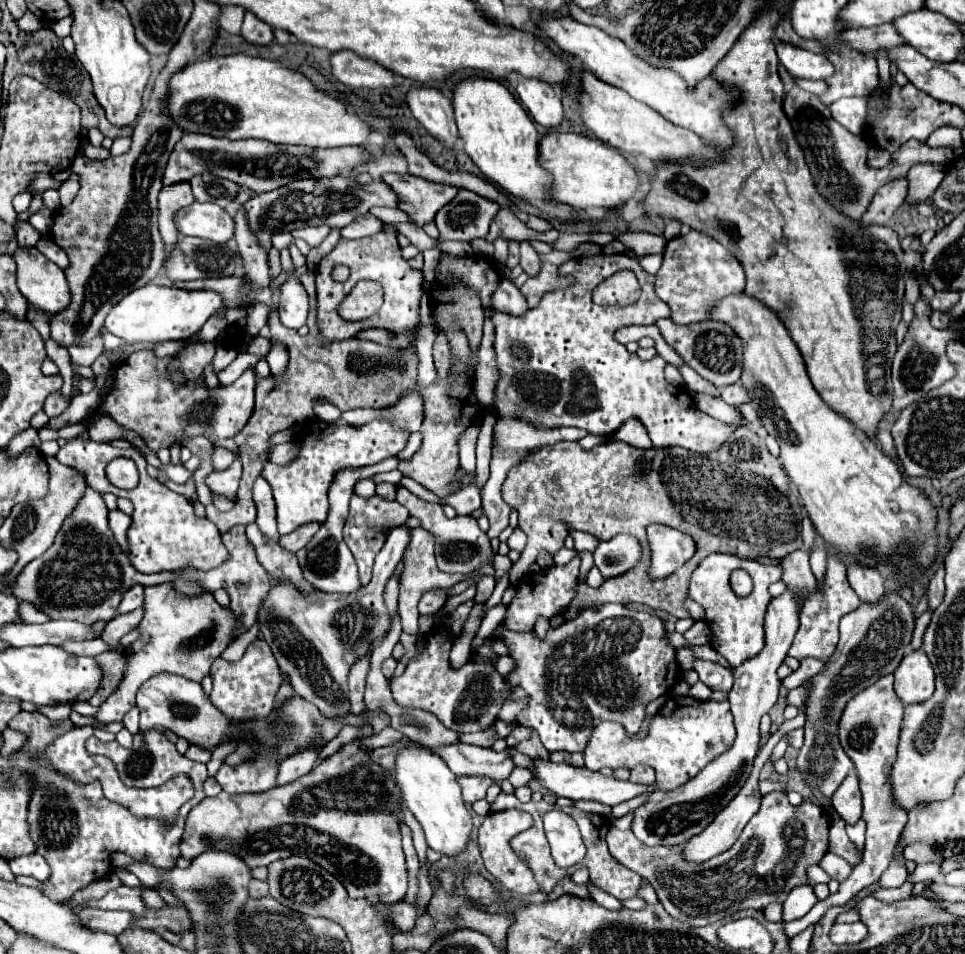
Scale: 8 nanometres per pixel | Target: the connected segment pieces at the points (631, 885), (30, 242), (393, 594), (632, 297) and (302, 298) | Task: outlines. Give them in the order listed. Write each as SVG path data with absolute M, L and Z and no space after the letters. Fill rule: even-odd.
M566 808L566 810L578 822L580 832L584 834L586 858L582 866L590 870L590 880L602 890L606 890L608 894L616 896L618 900L632 898L638 890L640 876L610 856L604 840L608 832L608 824L602 824L602 832L600 832L600 828L592 822L590 814L580 812L576 808Z
M22 222L18 226L18 230L20 230L20 246L22 248L34 248L36 242L40 240L40 234L32 228L30 222Z
M392 576L392 578L388 580L386 592L384 592L384 600L386 600L386 606L388 606L390 616L392 616L392 614L394 614L394 608L398 606L398 604L396 604L396 600L398 600L398 578L396 578L396 576Z
M618 272L604 282L604 304L628 306L640 296L638 280L632 272Z
M290 276L282 286L280 286L280 322L286 328L294 328L298 330L300 326L306 324L308 318L308 294L304 290L304 286Z

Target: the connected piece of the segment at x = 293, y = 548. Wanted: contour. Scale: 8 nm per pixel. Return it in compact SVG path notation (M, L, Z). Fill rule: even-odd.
M318 522L304 524L302 528L286 534L286 536L280 536L280 544L282 544L286 550L290 550L290 552L298 552L300 548L304 548L304 546L310 542L310 538L318 532L318 528L320 528Z

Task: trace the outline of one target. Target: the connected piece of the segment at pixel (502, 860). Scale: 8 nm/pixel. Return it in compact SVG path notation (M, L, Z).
M504 810L504 812L488 812L488 816L484 818L480 830L478 830L478 844L480 844L480 852L484 858L484 866L486 870L510 892L516 894L534 894L534 892L542 892L540 884L534 880L532 870L526 866L526 862L522 858L518 858L514 854L514 850L510 848L510 838L528 830L532 826L532 816L522 812L522 810Z

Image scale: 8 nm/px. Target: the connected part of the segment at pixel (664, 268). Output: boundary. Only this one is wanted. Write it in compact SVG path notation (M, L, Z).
M690 230L686 236L668 240L664 250L664 262L656 272L656 294L672 310L676 324L694 324L710 320L710 310L718 300L744 290L744 270L736 256L722 248L712 236Z

